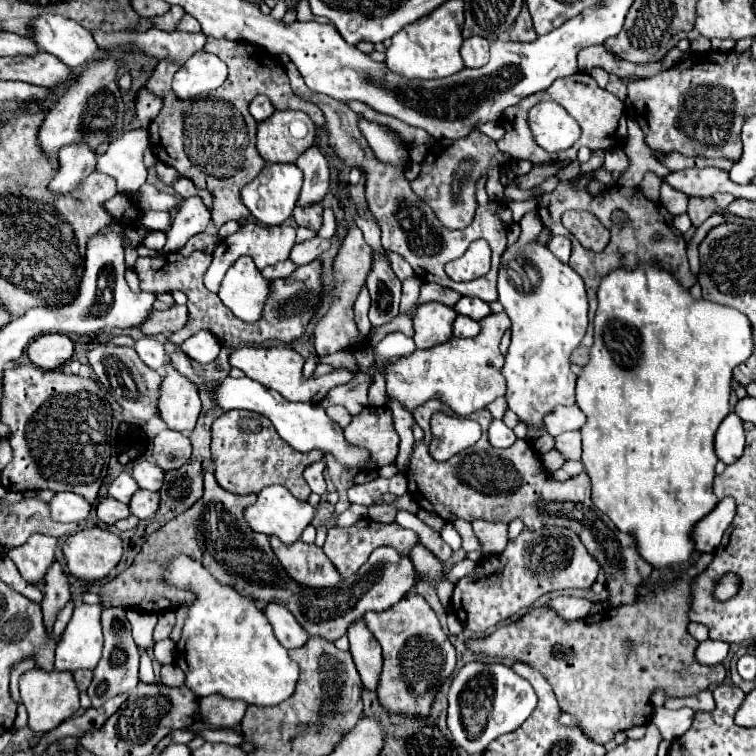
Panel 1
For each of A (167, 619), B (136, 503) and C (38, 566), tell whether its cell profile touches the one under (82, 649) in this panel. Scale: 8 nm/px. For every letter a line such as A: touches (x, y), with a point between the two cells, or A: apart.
A: apart
B: apart
C: apart

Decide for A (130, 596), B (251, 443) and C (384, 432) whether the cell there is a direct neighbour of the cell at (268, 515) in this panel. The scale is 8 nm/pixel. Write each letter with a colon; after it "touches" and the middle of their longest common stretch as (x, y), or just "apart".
A: touches (247, 523)
B: touches (286, 489)
C: apart

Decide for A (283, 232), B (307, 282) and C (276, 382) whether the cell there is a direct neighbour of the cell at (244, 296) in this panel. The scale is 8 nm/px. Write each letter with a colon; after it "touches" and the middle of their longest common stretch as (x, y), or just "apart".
A: touches (234, 261)
B: touches (239, 317)
C: apart

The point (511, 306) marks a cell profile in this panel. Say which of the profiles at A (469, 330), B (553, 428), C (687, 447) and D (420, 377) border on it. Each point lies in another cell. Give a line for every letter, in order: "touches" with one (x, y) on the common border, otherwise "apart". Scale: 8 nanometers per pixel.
A: apart
B: touches (552, 410)
C: touches (575, 389)
D: touches (503, 376)

